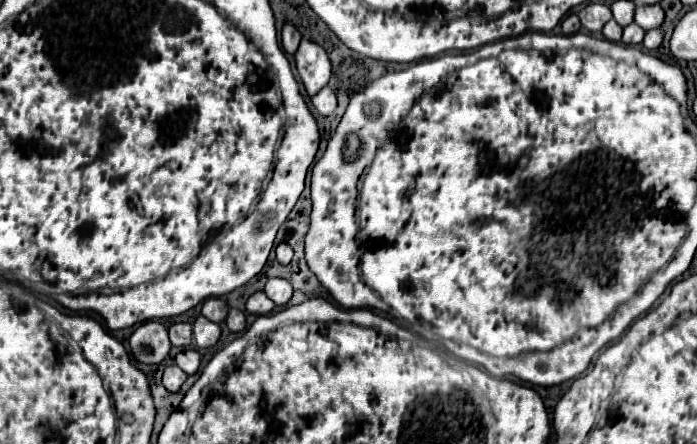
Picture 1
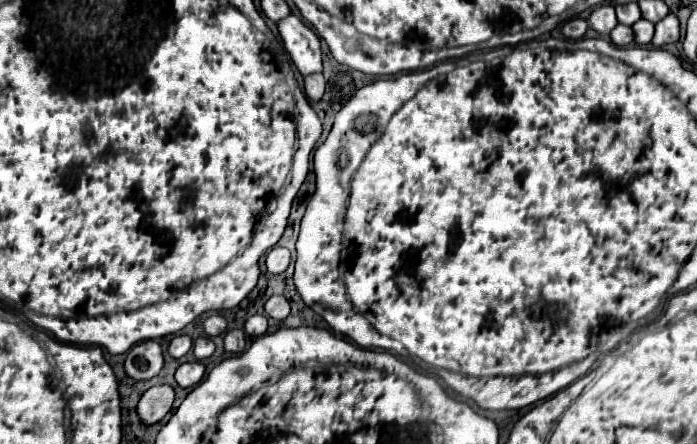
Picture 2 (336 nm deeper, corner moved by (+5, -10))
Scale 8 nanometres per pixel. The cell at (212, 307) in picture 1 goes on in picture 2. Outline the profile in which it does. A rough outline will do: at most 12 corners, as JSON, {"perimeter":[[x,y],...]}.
{"perimeter":[[218,314],[208,316],[204,330],[218,336],[226,330],[226,320]]}

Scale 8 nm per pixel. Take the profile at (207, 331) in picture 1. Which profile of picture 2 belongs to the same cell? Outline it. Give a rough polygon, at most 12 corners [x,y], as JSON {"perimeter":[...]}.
{"perimeter":[[210,338],[194,340],[194,356],[208,358],[214,352]]}

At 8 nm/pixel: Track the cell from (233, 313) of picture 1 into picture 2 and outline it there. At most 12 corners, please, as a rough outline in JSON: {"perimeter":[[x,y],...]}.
{"perimeter":[[228,330],[224,336],[226,352],[244,352],[242,330]]}

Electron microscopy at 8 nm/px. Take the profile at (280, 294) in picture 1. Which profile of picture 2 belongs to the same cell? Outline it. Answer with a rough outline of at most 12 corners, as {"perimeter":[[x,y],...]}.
{"perimeter":[[284,296],[268,298],[266,314],[282,322],[290,314]]}

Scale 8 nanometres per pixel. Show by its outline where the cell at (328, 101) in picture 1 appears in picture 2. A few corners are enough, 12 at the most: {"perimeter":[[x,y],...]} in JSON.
{"perimeter":[[322,74],[304,78],[304,92],[318,102],[324,96],[326,80]]}

